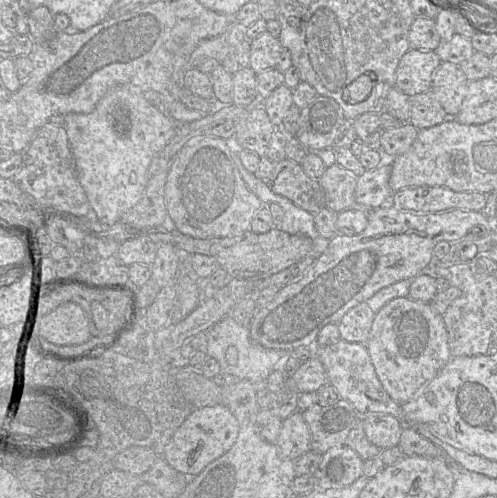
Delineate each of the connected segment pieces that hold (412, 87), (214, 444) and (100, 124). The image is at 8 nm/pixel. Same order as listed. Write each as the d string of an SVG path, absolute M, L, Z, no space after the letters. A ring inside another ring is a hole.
M409 49L399 62L395 87L410 97L431 90L434 73L440 64L441 59L436 51Z
M225 405L194 408L168 441L162 457L176 471L196 476L234 445L238 433L239 422Z
M135 86L110 88L90 113L66 115L65 128L73 153L79 181L96 218L105 225L124 221L124 217L141 200L147 186L147 172L152 159L158 155L178 127L165 111L151 105Z

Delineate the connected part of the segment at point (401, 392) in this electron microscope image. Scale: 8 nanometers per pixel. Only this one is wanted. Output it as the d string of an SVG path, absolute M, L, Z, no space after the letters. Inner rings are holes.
M408 296L391 300L375 313L366 347L384 389L399 404L413 398L452 358L442 315L437 313L429 303L415 301Z

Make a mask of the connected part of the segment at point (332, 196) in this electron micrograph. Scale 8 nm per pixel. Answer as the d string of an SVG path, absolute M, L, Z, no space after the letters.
M337 163L326 168L319 179L325 193L326 208L340 213L343 210L357 207L355 190L358 177Z

